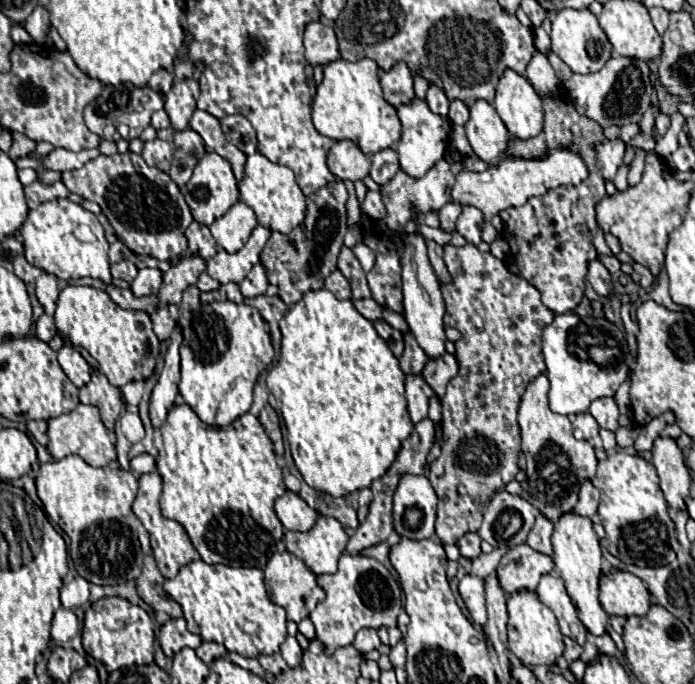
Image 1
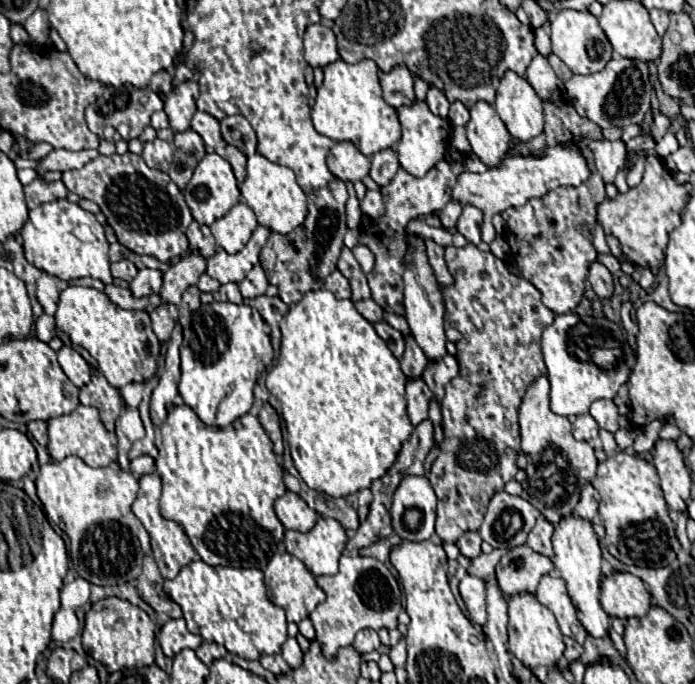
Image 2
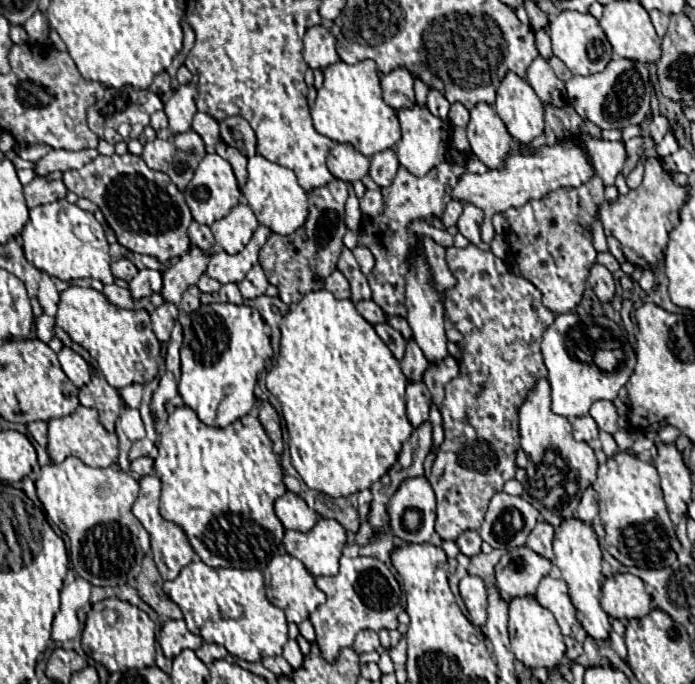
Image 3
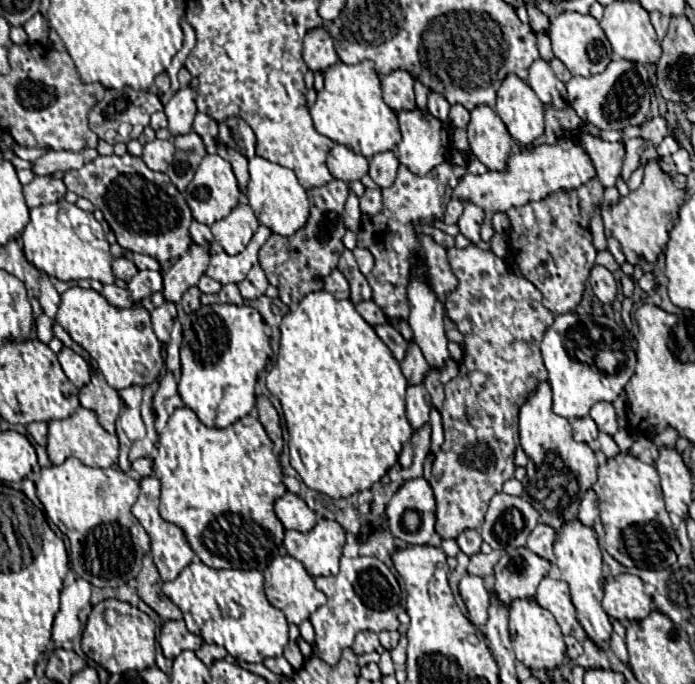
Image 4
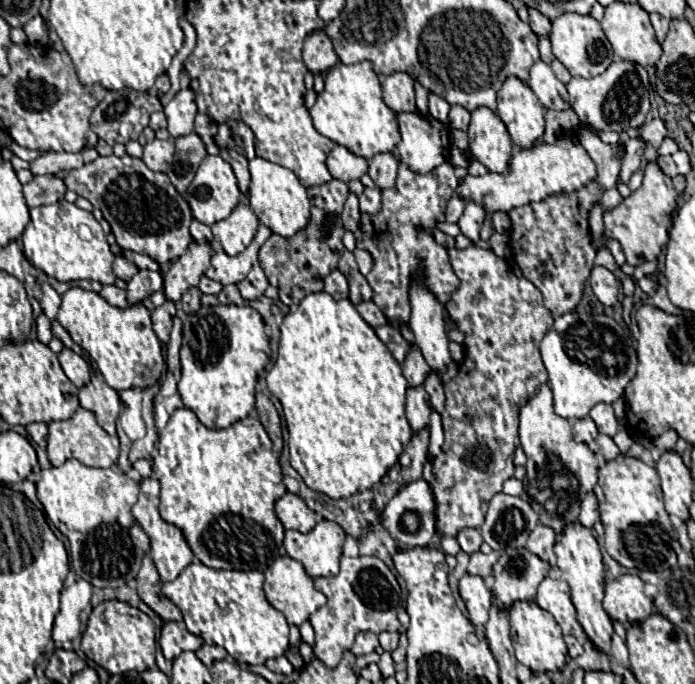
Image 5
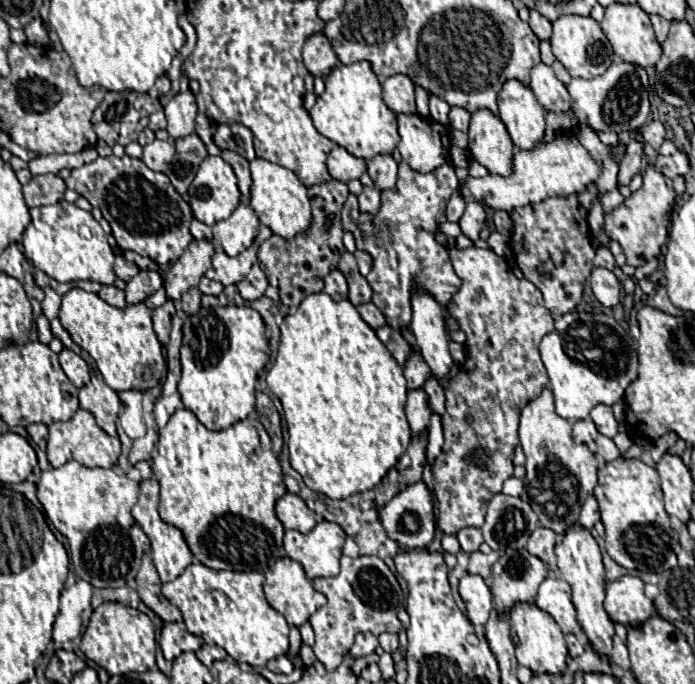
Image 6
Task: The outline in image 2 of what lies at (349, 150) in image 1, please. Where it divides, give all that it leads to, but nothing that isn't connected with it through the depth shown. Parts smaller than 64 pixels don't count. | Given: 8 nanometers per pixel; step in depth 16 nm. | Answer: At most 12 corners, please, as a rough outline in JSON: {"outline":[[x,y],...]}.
{"outline":[[336,142],[328,168],[340,180],[362,180],[370,158],[352,142]]}

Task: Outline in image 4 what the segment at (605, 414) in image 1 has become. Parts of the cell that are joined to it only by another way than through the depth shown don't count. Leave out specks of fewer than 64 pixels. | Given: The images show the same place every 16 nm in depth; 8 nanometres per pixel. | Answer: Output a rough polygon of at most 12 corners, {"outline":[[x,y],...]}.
{"outline":[[596,402],[590,416],[598,430],[616,434],[618,418],[610,402]]}

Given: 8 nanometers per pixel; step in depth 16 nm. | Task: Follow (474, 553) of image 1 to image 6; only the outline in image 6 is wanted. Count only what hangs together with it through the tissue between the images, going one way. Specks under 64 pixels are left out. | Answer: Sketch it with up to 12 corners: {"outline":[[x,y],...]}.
{"outline":[[462,528],[458,542],[464,552],[480,548],[482,534],[478,528]]}

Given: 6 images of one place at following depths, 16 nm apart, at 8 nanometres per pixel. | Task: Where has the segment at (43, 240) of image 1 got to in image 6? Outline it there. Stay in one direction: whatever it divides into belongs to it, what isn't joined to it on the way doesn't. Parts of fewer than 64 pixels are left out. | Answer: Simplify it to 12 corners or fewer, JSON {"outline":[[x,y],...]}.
{"outline":[[60,200],[30,208],[22,244],[58,282],[114,284],[94,216]]}

